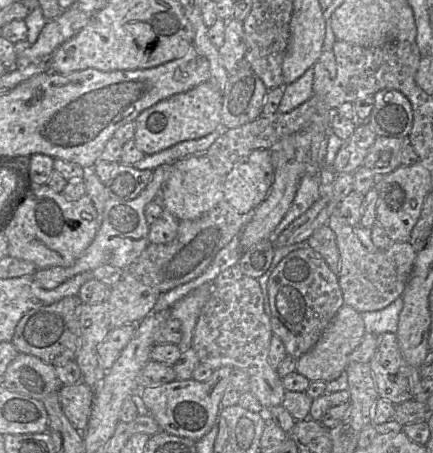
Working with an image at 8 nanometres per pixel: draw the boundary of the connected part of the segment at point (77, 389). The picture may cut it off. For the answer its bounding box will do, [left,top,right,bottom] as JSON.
[58,381,95,432]

